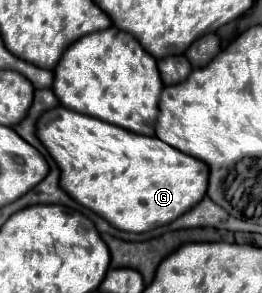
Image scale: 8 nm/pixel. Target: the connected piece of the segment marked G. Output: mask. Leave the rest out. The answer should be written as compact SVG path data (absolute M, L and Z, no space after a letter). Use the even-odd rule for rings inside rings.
M64 106L46 110L38 120L36 134L62 172L60 186L64 186L64 190L78 204L90 208L118 230L138 234L138 232L148 232L152 228L164 226L176 220L178 216L186 214L206 196L208 176L210 176L208 164L204 164L194 156L182 154L180 150L174 150L172 146L168 146L158 138L132 134L120 126L102 122L92 116L84 116L80 112L72 112Z

